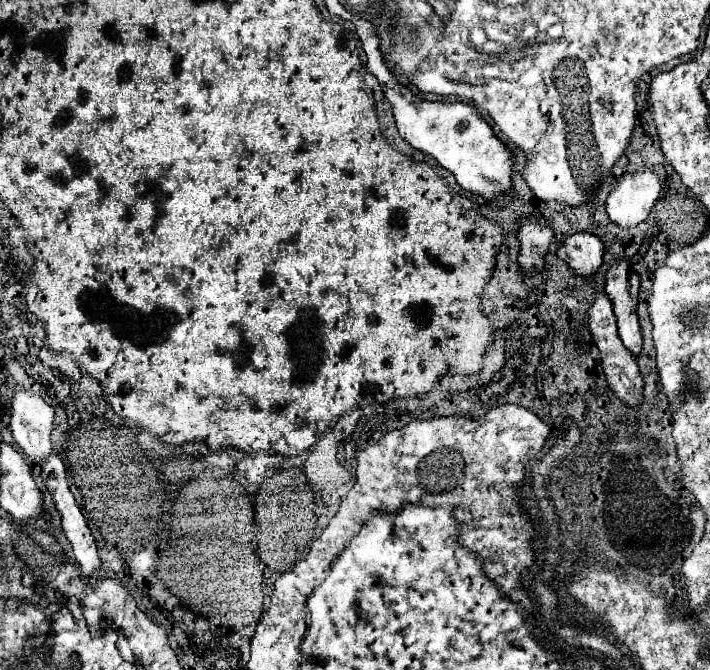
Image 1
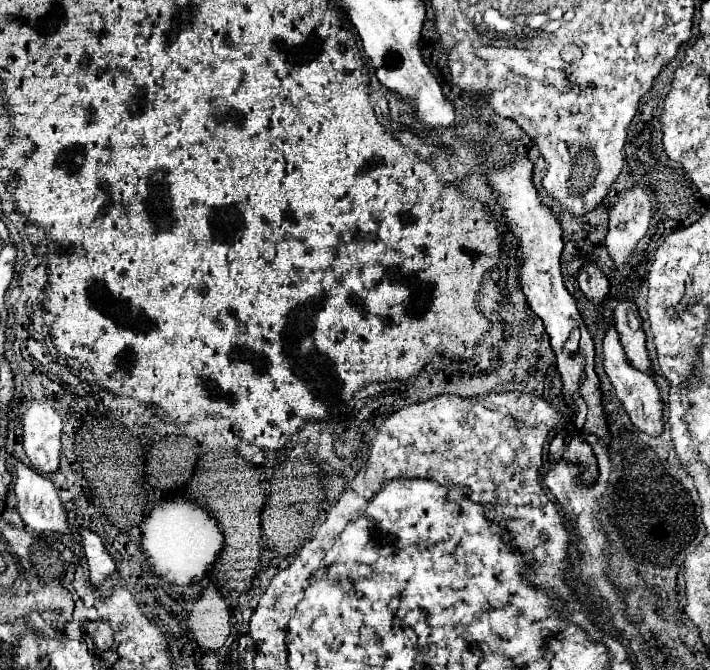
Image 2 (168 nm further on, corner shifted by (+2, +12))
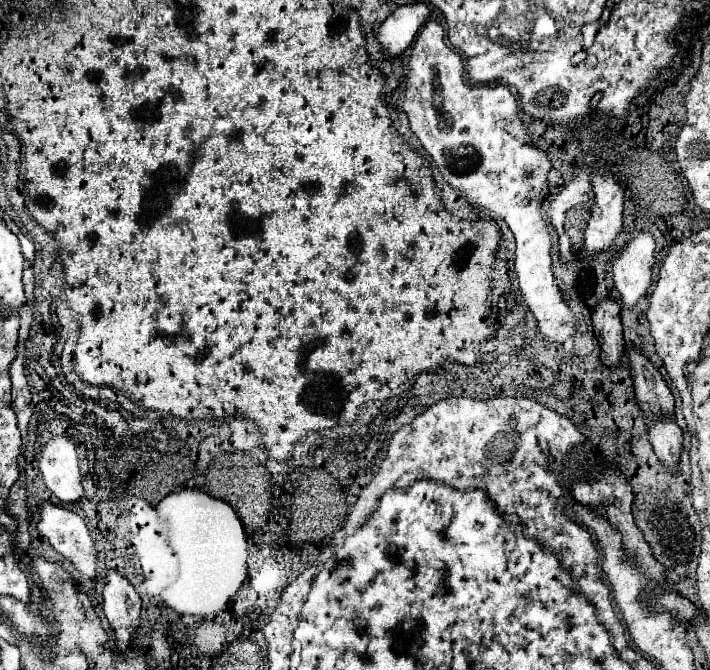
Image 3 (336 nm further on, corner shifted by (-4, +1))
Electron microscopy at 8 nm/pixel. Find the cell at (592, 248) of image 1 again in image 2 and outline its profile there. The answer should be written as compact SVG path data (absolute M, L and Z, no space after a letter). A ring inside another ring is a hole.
M588 262L580 270L578 284L580 284L580 290L586 294L586 298L592 300L594 304L602 304L604 298L608 296L608 292L610 292L608 278L600 272L600 268L594 262Z

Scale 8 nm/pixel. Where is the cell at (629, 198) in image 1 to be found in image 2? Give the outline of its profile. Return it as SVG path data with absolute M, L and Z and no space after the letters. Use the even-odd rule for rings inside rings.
M630 188L618 194L618 202L610 210L610 230L606 248L616 266L626 266L638 242L644 238L652 218L650 192Z

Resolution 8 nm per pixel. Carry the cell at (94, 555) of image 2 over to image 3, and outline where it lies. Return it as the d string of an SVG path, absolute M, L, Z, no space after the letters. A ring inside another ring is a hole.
M106 571L106 585L104 585L104 615L110 621L112 629L116 631L118 651L128 649L132 637L138 629L140 619L140 595L124 579L118 571Z

